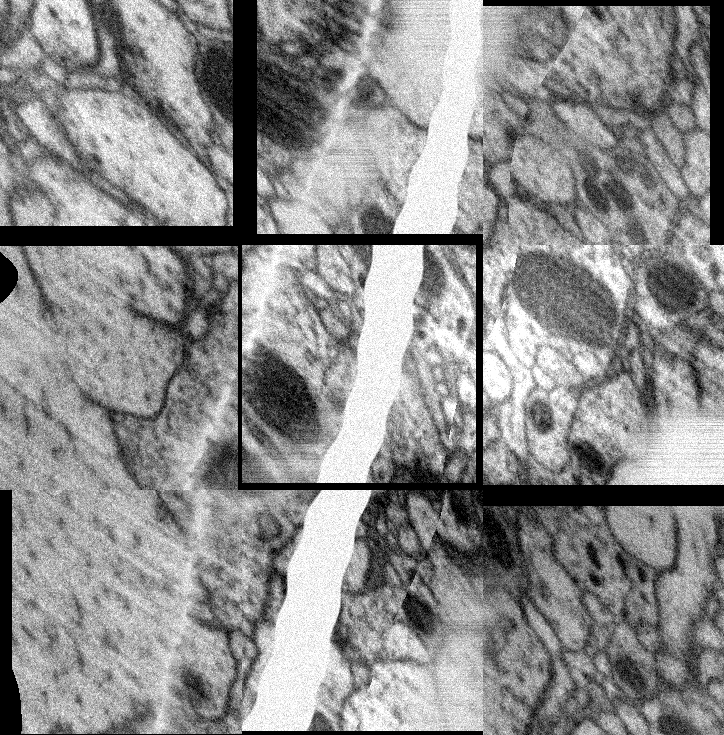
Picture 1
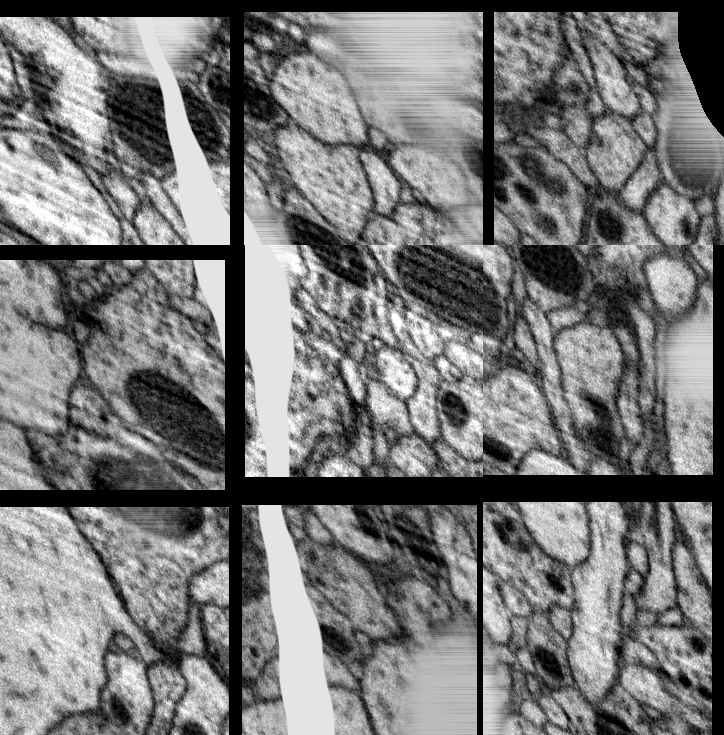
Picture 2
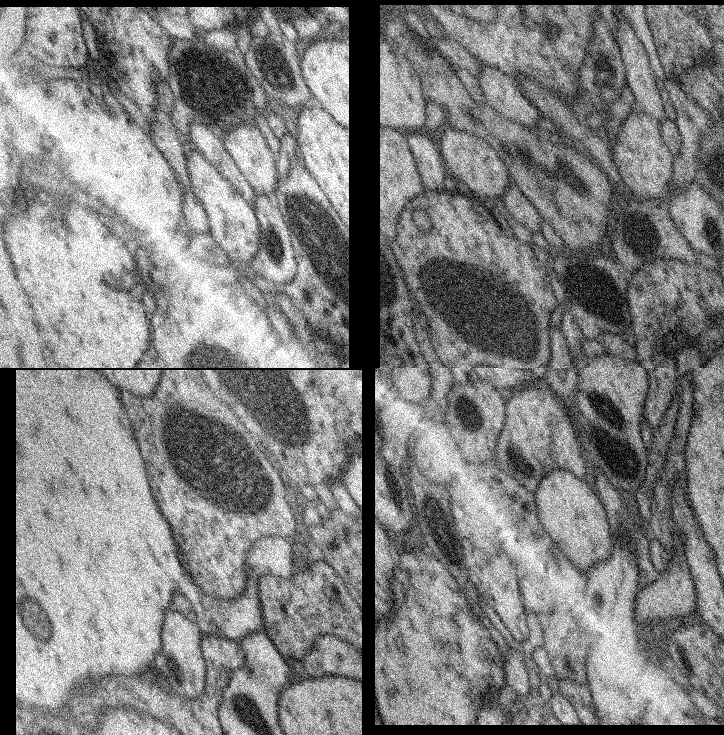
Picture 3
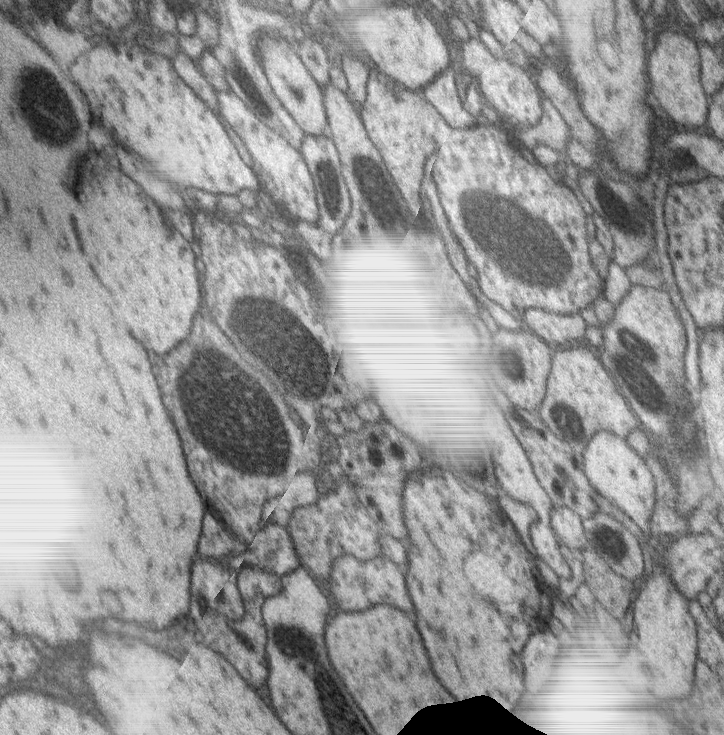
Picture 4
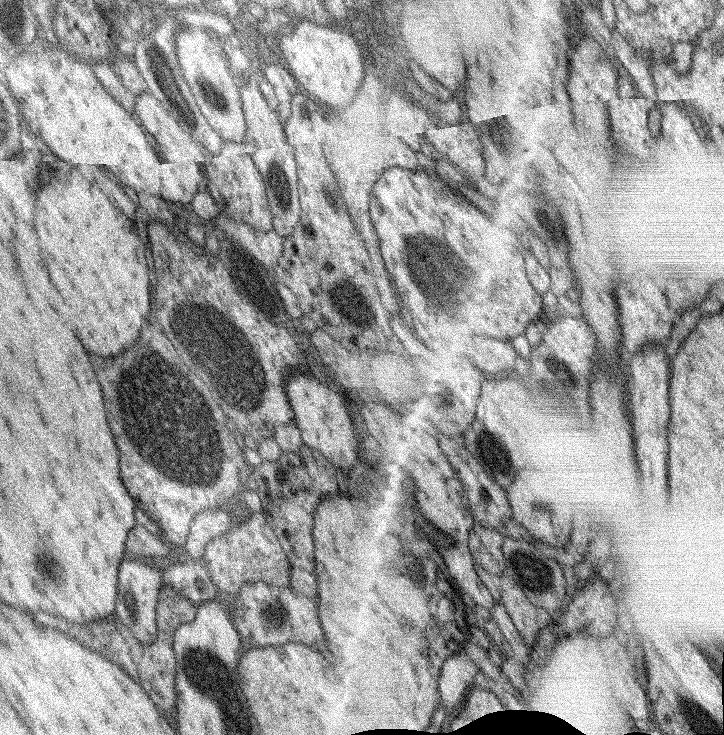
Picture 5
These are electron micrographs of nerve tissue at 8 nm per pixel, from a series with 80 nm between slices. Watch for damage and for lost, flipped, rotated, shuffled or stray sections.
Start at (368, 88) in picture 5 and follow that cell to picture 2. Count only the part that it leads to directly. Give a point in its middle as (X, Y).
(385, 182)

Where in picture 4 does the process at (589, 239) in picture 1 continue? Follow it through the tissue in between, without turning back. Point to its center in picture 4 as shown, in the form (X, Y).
(552, 131)

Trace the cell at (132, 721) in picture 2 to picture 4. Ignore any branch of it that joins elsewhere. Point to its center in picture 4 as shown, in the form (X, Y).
(211, 584)

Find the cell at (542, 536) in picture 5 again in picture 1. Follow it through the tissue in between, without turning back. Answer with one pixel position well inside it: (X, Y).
(640, 519)

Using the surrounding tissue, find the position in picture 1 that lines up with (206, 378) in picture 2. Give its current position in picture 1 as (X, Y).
(311, 352)

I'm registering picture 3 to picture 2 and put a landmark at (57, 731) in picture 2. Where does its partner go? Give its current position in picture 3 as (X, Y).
(103, 690)

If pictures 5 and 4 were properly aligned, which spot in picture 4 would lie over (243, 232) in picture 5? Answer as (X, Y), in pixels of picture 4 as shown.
(296, 226)

